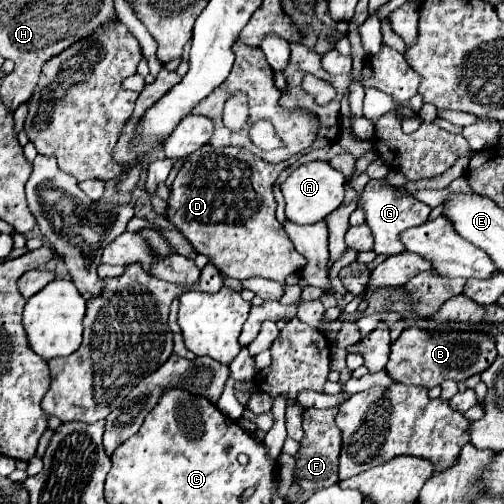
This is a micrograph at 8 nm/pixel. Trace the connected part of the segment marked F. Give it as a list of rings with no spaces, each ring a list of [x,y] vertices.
[[[338,405],[330,407],[330,409],[314,409],[314,407],[310,407],[303,414],[304,437],[300,441],[300,449],[298,449],[298,455],[296,455],[294,481],[306,493],[318,491],[318,489],[324,489],[328,485],[338,483],[338,455],[340,455],[342,431],[334,423],[336,415],[338,415]]]

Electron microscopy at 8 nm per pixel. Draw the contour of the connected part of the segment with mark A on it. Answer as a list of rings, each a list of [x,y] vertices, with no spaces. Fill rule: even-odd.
[[[312,161],[312,163],[304,163],[304,165],[296,167],[286,177],[286,181],[280,185],[284,199],[286,199],[286,217],[298,225],[322,221],[328,213],[332,213],[334,209],[340,207],[340,203],[344,199],[344,181],[346,181],[346,177],[340,171],[336,171],[334,167],[330,167],[330,163]]]

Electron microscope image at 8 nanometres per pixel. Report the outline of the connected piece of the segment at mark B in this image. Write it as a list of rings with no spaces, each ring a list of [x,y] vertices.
[[[406,329],[392,343],[392,353],[386,365],[386,373],[392,377],[392,381],[430,389],[446,379],[466,381],[468,377],[486,371],[496,359],[496,355],[498,353],[494,341],[484,333],[470,333],[470,331],[438,333],[438,331]]]

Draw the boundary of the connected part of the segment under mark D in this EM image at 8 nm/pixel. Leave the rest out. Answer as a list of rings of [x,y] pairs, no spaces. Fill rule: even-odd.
[[[204,145],[200,147],[196,153],[192,153],[192,157],[186,159],[186,163],[182,165],[174,185],[172,185],[172,195],[168,199],[168,207],[166,207],[166,219],[178,227],[178,231],[184,233],[184,237],[194,245],[194,249],[206,257],[210,257],[210,261],[228,277],[234,277],[238,281],[242,279],[250,279],[250,277],[264,277],[264,279],[272,279],[278,281],[285,287],[283,304],[296,304],[297,317],[306,322],[312,328],[328,335],[328,341],[334,343],[336,341],[336,333],[340,331],[340,321],[336,319],[334,323],[321,325],[325,308],[321,301],[315,301],[315,306],[311,306],[311,301],[300,301],[302,288],[299,285],[288,285],[286,277],[304,269],[306,259],[294,249],[294,245],[288,241],[288,235],[284,233],[282,225],[278,223],[274,211],[276,211],[276,201],[272,195],[272,185],[278,179],[278,175],[282,173],[284,163],[266,163],[262,159],[258,159],[256,155],[248,153],[246,149],[240,147],[212,147],[212,145]]]

